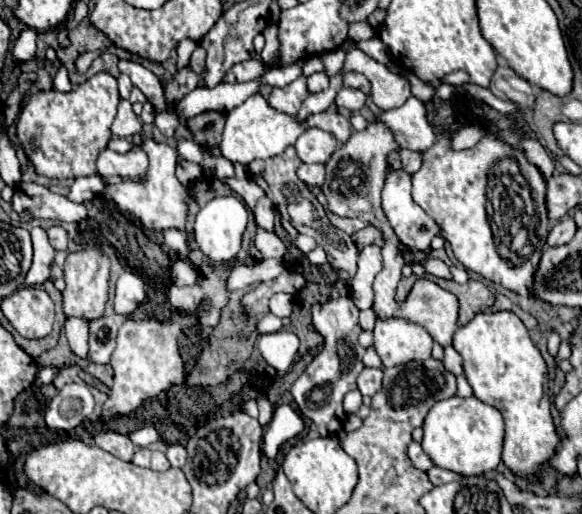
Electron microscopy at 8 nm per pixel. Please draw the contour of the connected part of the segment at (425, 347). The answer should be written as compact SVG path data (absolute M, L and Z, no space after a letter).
M404 318L376 320L374 348L386 368L430 358L432 344L434 338L416 322Z

